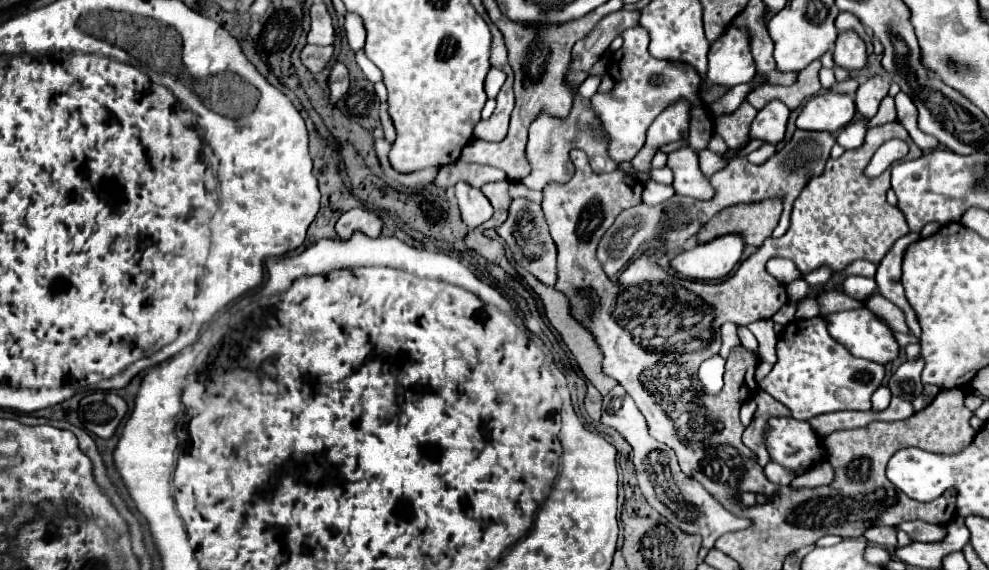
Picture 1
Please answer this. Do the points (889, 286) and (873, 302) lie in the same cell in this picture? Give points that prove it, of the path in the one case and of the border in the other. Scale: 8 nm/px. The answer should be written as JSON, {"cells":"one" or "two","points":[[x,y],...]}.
{"cells":"two","points":[[876,293],[881,294],[881,296],[884,296],[903,310],[910,333]]}

